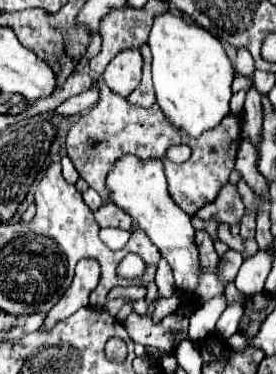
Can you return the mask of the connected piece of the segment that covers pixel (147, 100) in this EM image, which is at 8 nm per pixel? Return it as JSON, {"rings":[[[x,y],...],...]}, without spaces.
{"rings":[[[141,45],[141,55],[143,55],[143,79],[141,85],[127,97],[129,105],[139,105],[139,107],[151,107],[155,103],[155,91],[151,83],[151,51],[149,45]]]}

